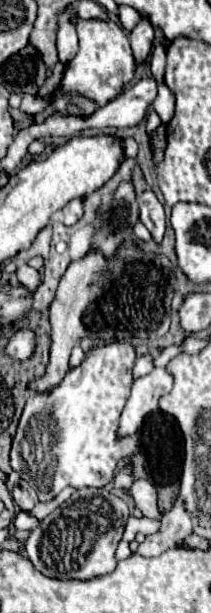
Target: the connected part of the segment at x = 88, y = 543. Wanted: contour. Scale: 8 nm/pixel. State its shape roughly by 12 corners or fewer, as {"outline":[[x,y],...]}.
{"outline":[[75,490],[25,542],[41,574],[89,580],[117,566],[129,506]]}

